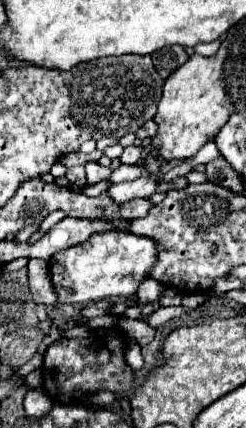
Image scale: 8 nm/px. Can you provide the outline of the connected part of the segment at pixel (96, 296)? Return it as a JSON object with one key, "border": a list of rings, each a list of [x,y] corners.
{"border":[[[121,230],[101,232],[91,236],[85,244],[65,248],[49,260],[49,274],[57,294],[57,304],[87,304],[111,296],[129,298],[135,294],[139,282],[147,278],[145,272],[149,272],[149,268],[157,262],[155,256],[157,248],[153,240]]]}

